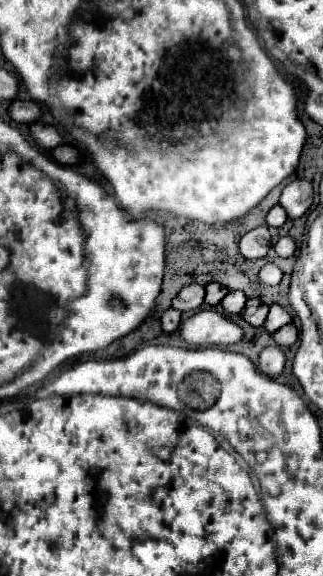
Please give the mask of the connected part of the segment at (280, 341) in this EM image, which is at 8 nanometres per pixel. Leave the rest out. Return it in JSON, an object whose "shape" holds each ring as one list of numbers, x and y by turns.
{"shape":[[286,324,280,330,276,330,272,336,278,346,292,346,298,340,298,330,294,324]]}

